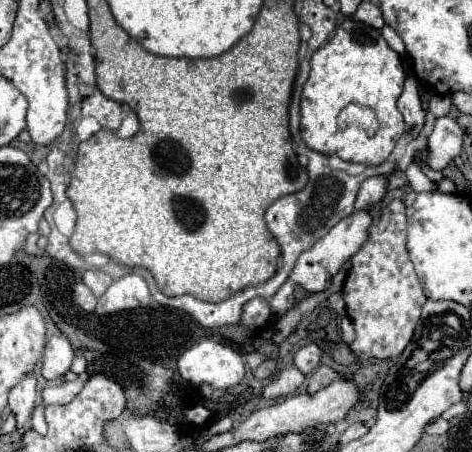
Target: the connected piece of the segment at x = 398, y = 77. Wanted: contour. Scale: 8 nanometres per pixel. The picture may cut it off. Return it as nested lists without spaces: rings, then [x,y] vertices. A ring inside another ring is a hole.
[[[345,19],[333,39],[311,57],[311,73],[301,93],[301,137],[305,145],[323,155],[339,155],[343,161],[381,165],[405,133],[403,115],[397,109],[403,83],[401,57],[387,45],[381,31],[355,19]],[[347,103],[365,105],[377,113],[379,129],[375,137],[367,137],[365,131],[343,131],[337,127],[337,115]]]

